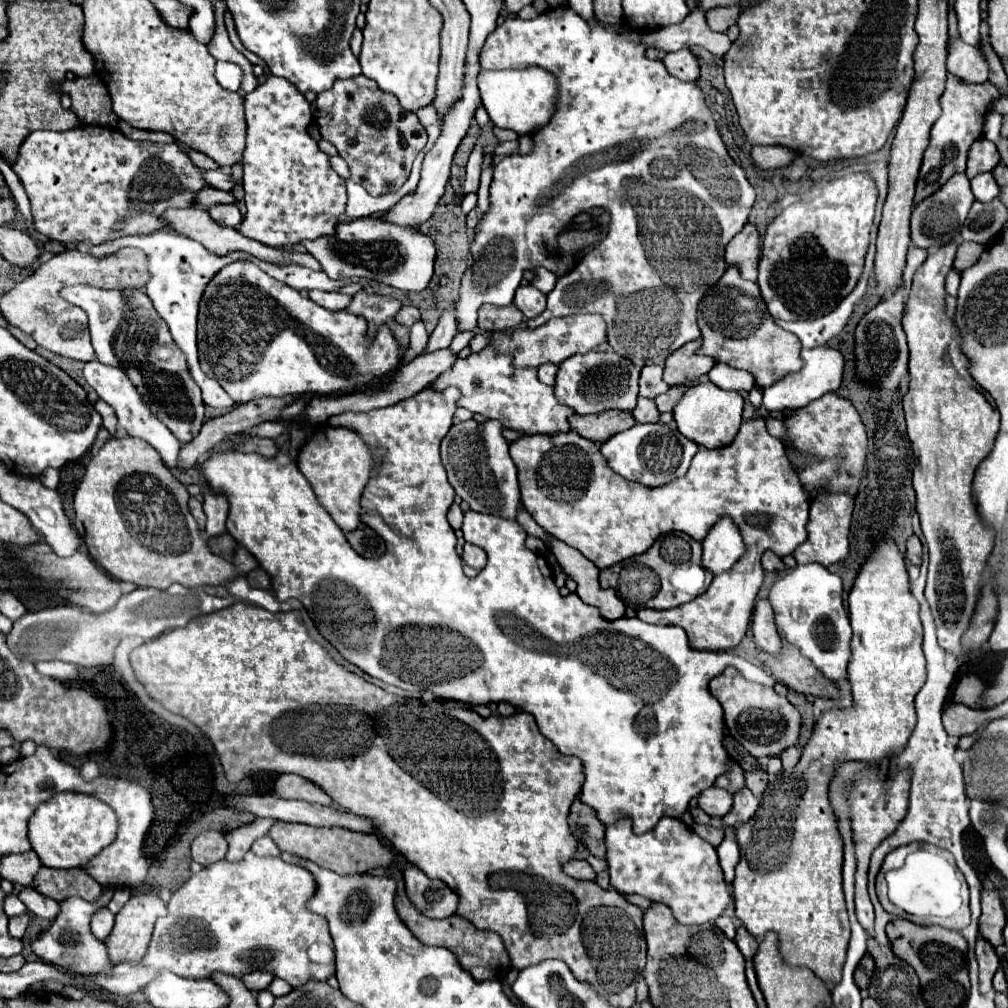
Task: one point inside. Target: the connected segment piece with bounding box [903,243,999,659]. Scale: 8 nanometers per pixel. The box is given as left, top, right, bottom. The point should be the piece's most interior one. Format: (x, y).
(951, 425)

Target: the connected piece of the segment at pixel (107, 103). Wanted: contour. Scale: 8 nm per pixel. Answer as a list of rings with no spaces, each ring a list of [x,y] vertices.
[[[97,77],[63,81],[59,89],[61,93],[71,95],[71,111],[79,117],[81,123],[105,127],[117,125],[117,115],[111,111],[111,97]]]

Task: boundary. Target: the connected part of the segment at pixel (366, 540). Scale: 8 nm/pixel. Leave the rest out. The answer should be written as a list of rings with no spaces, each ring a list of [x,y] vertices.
[[[361,525],[357,531],[347,533],[347,541],[349,545],[361,555],[361,557],[369,557],[369,559],[377,559],[385,553],[385,543],[383,539],[367,525]]]

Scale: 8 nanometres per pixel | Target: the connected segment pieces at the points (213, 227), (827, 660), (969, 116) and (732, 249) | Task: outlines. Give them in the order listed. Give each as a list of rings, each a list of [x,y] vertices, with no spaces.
[[[187,207],[187,209],[167,209],[161,219],[167,223],[169,229],[177,231],[179,235],[185,235],[193,241],[199,241],[207,251],[213,251],[215,255],[227,255],[231,251],[245,251],[245,253],[251,253],[259,259],[265,259],[265,261],[271,261],[271,263],[285,263],[285,261],[291,261],[291,263],[299,263],[303,267],[309,267],[313,271],[319,271],[321,265],[317,263],[317,259],[309,253],[291,253],[291,251],[283,251],[283,249],[273,249],[273,247],[265,247],[263,243],[257,243],[257,241],[251,241],[247,237],[243,237],[241,233],[237,233],[235,229],[229,229],[229,227],[219,227],[205,209],[199,209],[199,207]]]
[[[797,565],[783,579],[779,579],[769,593],[769,601],[775,609],[779,635],[797,645],[805,657],[809,657],[821,673],[831,681],[847,679],[851,625],[847,611],[843,609],[843,585],[841,579],[829,573],[823,565]]]
[[[955,75],[947,77],[947,87],[945,87],[945,93],[941,95],[943,113],[941,113],[941,117],[935,121],[935,125],[931,129],[931,143],[929,143],[925,155],[923,155],[923,165],[921,165],[919,179],[917,179],[915,203],[919,203],[921,199],[933,195],[955,173],[965,173],[967,151],[977,139],[981,139],[985,115],[987,115],[987,111],[993,107],[993,103],[997,99],[1001,99],[1001,93],[991,81],[975,85],[975,83],[965,83],[965,81],[957,79]]]
[[[747,223],[741,233],[733,237],[727,245],[725,261],[729,267],[737,267],[741,277],[747,281],[757,279],[757,261],[759,261],[759,233],[757,227]]]

